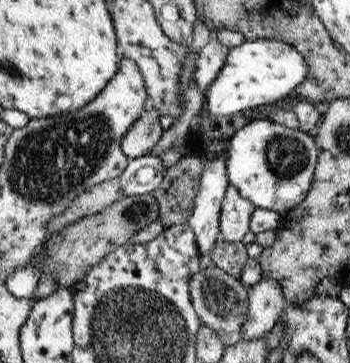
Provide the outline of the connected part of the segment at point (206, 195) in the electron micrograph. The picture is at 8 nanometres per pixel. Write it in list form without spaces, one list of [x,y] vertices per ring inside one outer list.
[[[224,154],[216,157],[208,170],[202,172],[198,194],[189,218],[189,226],[196,232],[200,255],[212,264],[212,248],[220,239],[219,216],[226,189],[230,186],[224,166]]]

